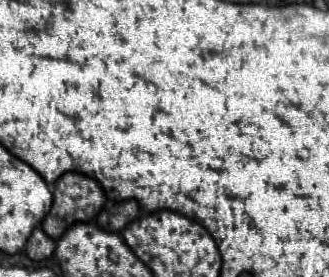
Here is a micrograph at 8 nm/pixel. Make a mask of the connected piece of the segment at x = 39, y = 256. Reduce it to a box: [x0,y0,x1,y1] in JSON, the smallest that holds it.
[25,228,55,260]

